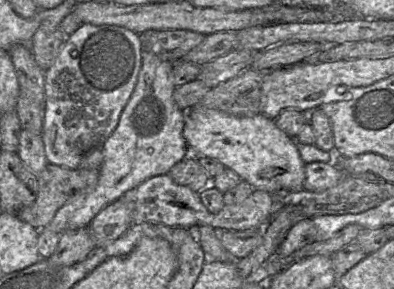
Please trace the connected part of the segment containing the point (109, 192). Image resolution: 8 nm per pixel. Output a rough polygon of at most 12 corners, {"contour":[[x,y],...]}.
{"contour":[[142,51],[99,177],[46,226],[86,228],[190,154],[174,63]]}

